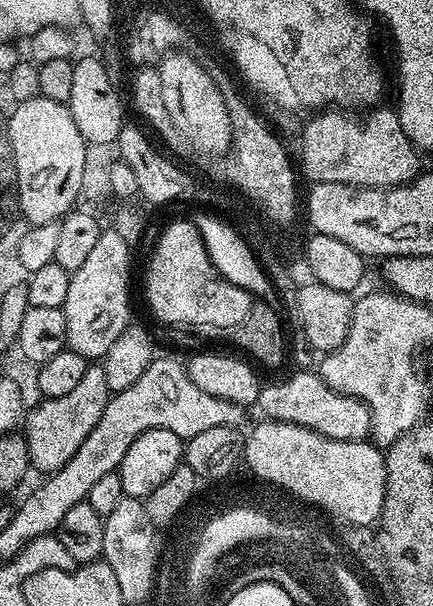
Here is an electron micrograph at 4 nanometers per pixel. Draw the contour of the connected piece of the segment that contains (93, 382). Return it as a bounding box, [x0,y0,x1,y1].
[21,366,112,474]

